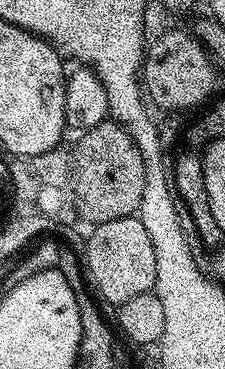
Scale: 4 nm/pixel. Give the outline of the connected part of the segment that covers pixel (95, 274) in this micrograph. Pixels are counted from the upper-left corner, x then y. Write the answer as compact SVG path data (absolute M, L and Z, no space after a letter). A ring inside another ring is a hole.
M138 215L113 218L113 222L96 224L90 231L91 237L81 251L81 267L90 291L104 305L118 306L129 302L129 298L137 298L137 294L154 289L157 254L153 254L153 242L145 226L141 226Z

